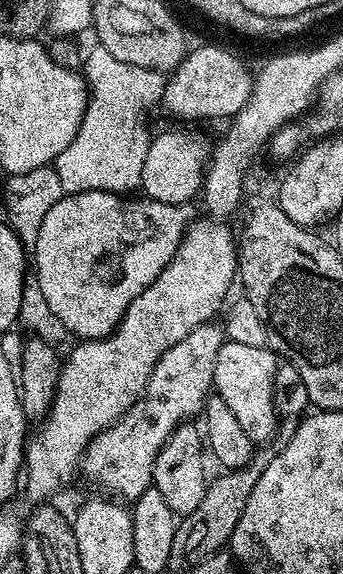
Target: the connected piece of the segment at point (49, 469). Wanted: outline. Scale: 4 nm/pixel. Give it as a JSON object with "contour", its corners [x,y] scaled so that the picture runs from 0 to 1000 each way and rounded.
{"contour":[[[589,376],[574,387],[566,385],[548,395],[534,411],[534,418],[522,425],[522,432],[510,439],[510,446],[487,460],[487,467],[475,467],[475,474],[464,474],[458,486],[434,497],[417,509],[405,509],[405,516],[394,516],[394,523],[382,523],[382,530],[370,537],[370,544],[359,551],[359,557],[341,568],[329,580],[315,582],[306,589],[262,589],[257,592],[227,594],[224,605],[201,617],[201,625],[187,625],[178,653],[166,664],[166,681],[155,692],[155,706],[143,709],[143,720],[131,723],[125,733],[117,737],[108,758],[87,761],[79,770],[79,782],[73,787],[73,819],[79,831],[70,834],[70,852],[85,852],[85,868],[96,878],[128,876],[134,871],[152,869],[152,861],[163,854],[178,854],[213,833],[213,824],[227,824],[236,810],[239,796],[248,782],[265,774],[271,763],[297,756],[309,746],[329,735],[347,733],[353,726],[373,718],[385,707],[411,693],[414,683],[429,676],[429,662],[440,655],[440,648],[452,641],[452,634],[464,627],[464,620],[475,620],[475,613],[487,613],[487,606],[499,606],[499,599],[522,599],[522,592],[534,592],[534,585],[545,585],[545,578],[569,578],[569,571],[580,571],[595,561],[630,556],[638,542],[647,538],[644,524],[656,519],[656,510],[665,509],[676,498],[685,498],[685,486],[694,483],[697,472],[691,467],[691,425],[685,420],[685,408],[665,401],[653,385],[633,385],[633,382],[612,376]]]}

